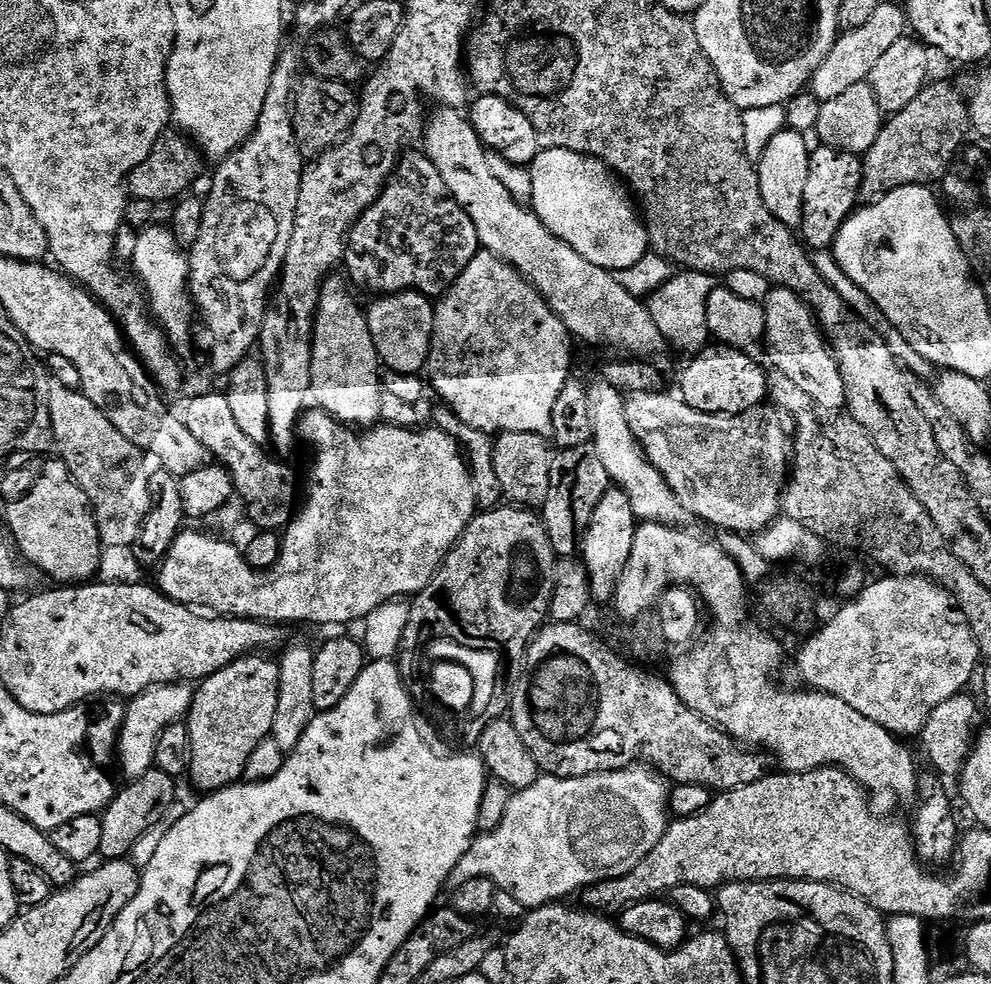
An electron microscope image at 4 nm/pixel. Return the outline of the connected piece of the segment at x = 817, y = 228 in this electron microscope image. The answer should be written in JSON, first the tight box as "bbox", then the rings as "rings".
{"bbox":[798,146,864,249],"rings":[[[827,146],[813,147],[808,161],[810,170],[806,178],[802,222],[798,232],[809,249],[831,249],[836,243],[836,235],[840,233],[840,227],[856,211],[858,201],[861,199],[860,187],[864,177],[864,161],[857,153],[843,152]]]}

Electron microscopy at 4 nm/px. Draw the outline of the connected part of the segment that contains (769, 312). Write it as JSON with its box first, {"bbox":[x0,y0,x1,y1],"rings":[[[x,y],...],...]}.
{"bbox":[762,287,845,413],"rings":[[[777,287],[769,291],[762,307],[768,356],[773,364],[771,367],[790,378],[790,382],[794,382],[794,386],[798,386],[802,394],[809,396],[821,413],[839,413],[845,407],[842,374],[838,370],[836,358],[832,354],[825,333],[816,323],[811,308],[796,292]]]}

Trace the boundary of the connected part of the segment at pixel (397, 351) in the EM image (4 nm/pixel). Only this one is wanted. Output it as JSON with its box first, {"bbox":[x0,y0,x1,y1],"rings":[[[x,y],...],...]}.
{"bbox":[366,292,435,375],"rings":[[[397,292],[381,295],[370,308],[366,317],[381,363],[395,375],[417,375],[428,361],[432,344],[435,305],[421,292]]]}

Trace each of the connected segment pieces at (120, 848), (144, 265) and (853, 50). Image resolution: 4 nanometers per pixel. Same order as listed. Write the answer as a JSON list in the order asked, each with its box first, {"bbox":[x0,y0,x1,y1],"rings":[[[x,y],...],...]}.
[{"bbox":[99,768,178,861],"rings":[[[157,768],[147,771],[126,786],[128,787],[122,788],[102,813],[102,846],[99,855],[104,856],[105,861],[125,859],[139,839],[163,818],[178,791],[175,779]]]},{"bbox":[130,227,194,349],"rings":[[[146,227],[139,233],[130,264],[136,267],[135,275],[148,297],[151,315],[167,332],[169,341],[180,349],[187,346],[192,336],[192,320],[194,324],[194,305],[188,287],[188,256],[172,236],[171,227],[156,227]]]},{"bbox":[810,2,905,102],"rings":[[[882,2],[878,10],[874,10],[870,22],[866,22],[866,26],[858,26],[858,30],[850,30],[836,37],[836,44],[830,54],[826,54],[822,66],[818,66],[818,70],[812,73],[810,92],[823,102],[838,98],[838,94],[846,94],[850,86],[865,83],[878,58],[882,58],[882,54],[886,54],[886,50],[890,50],[894,42],[905,39],[905,36],[905,9],[899,3]]]}]

